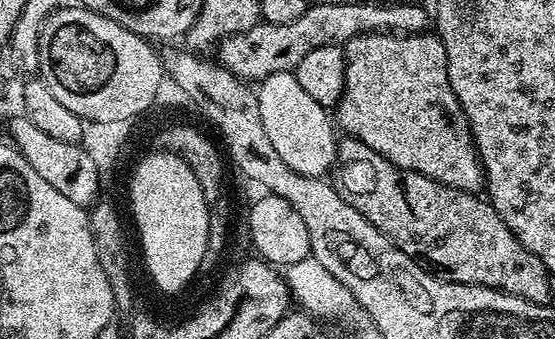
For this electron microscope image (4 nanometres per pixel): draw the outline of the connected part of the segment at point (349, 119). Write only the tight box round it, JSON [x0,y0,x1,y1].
[335,33,485,192]

